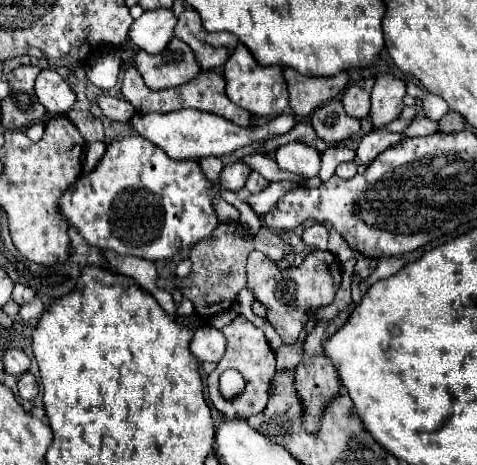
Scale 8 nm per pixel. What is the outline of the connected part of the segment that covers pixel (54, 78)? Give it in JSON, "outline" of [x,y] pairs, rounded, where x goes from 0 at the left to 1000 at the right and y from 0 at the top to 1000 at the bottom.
{"outline":[[[86,151],[73,172],[73,202],[107,245],[140,245],[157,224],[157,198],[115,151]]]}

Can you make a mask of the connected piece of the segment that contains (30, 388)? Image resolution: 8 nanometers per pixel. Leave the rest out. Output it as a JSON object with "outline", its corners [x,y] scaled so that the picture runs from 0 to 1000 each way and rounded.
{"outline":[[[52,800],[40,813],[40,856],[48,860],[69,860],[82,847],[82,826],[65,800]]]}

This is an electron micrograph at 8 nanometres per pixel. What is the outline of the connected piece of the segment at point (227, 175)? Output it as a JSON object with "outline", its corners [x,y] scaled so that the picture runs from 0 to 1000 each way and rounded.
{"outline":[[[509,348],[476,357],[463,370],[463,400],[484,409],[484,413],[497,413],[497,409],[505,409],[514,400],[514,387],[518,387],[522,370],[526,370],[526,361],[518,353],[509,353]]]}

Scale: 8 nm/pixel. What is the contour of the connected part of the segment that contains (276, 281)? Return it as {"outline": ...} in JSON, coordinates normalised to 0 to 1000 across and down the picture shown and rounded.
{"outline":[[[673,538],[652,542],[627,576],[606,576],[593,585],[581,576],[577,563],[568,563],[547,542],[526,542],[522,568],[518,568],[518,589],[522,589],[522,619],[535,628],[535,641],[560,658],[564,692],[597,740],[623,735],[627,714],[635,710],[639,692],[648,688],[644,671],[656,662],[694,654],[702,645],[702,628],[715,611],[711,563],[702,559],[702,551],[694,542],[673,542]]]}

